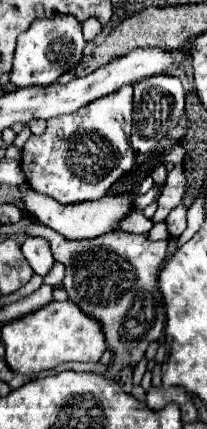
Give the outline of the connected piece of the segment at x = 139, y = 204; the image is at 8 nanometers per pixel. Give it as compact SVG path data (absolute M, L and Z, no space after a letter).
M154 186L148 194L144 194L144 196L134 196L134 208L130 208L130 212L142 212L150 202L156 200L156 192L158 192L158 188Z

